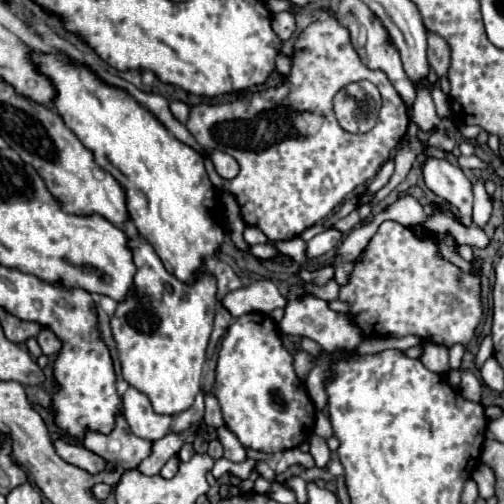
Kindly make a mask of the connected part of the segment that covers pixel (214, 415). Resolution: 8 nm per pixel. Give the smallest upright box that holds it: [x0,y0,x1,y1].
[203,394,225,428]

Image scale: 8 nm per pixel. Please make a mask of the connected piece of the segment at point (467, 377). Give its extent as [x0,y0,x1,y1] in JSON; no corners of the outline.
[461,370,481,402]

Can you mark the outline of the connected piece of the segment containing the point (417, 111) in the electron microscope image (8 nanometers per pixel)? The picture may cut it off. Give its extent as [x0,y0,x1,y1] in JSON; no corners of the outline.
[411,88,441,132]

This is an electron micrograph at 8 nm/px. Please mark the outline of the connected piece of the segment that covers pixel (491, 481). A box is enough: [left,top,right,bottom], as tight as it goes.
[471,464,495,500]

